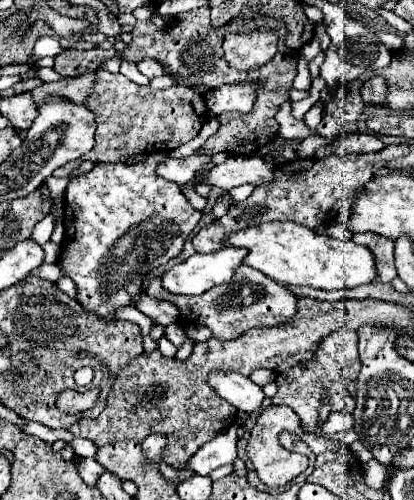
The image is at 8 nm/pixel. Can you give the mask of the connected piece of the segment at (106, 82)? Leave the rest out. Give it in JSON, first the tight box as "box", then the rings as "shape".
{"box":[52,69,207,178],"shape":[[[99,69],[97,71],[97,85],[93,87],[93,93],[89,93],[89,97],[85,99],[85,105],[95,113],[97,117],[97,135],[95,135],[95,147],[79,161],[66,163],[59,169],[55,170],[52,175],[58,178],[65,178],[71,175],[71,171],[81,163],[81,161],[95,161],[95,163],[117,163],[121,157],[129,157],[129,155],[147,155],[153,151],[173,151],[175,147],[195,139],[205,123],[207,117],[207,107],[205,107],[205,99],[203,95],[197,95],[195,91],[187,89],[187,87],[179,87],[173,85],[171,89],[165,91],[155,91],[151,87],[141,87],[135,85],[133,81],[129,81],[125,75],[113,75],[109,71]]]}

